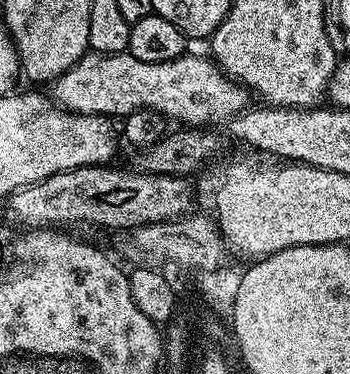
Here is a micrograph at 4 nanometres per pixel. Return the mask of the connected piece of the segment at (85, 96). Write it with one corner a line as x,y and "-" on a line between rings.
88,52
83,59
69,72
65,72
53,83
53,98
63,109
73,114
102,114
104,116
126,116
134,110
155,110
168,120
174,120
179,124
190,124
199,128
204,124
215,124
211,122
226,123
228,118
234,118
236,114
242,114
248,105
249,94
244,87
234,83
210,57
202,58
199,54
185,52
179,58
165,60
164,62
146,62
137,60
130,52
122,54
96,54

